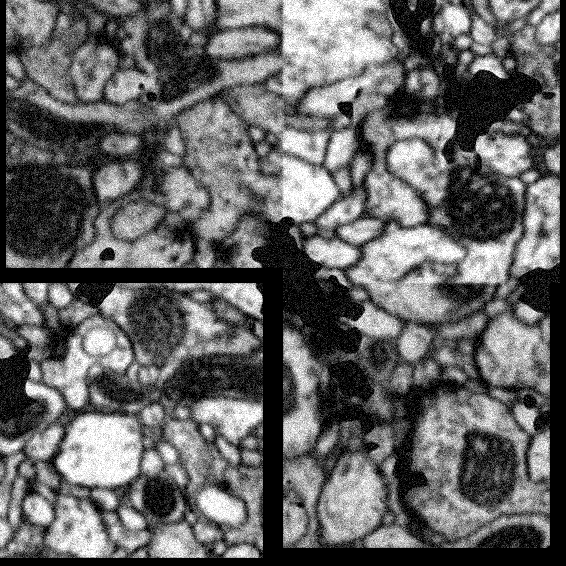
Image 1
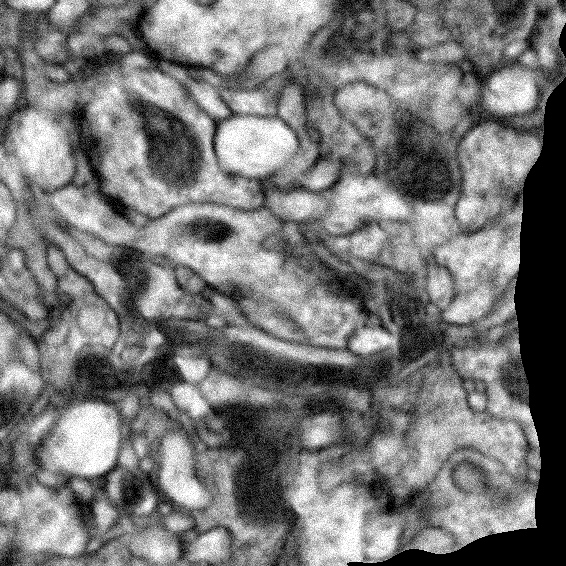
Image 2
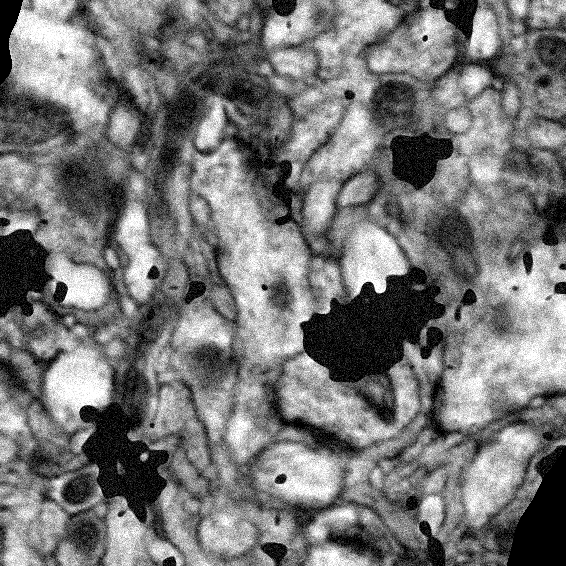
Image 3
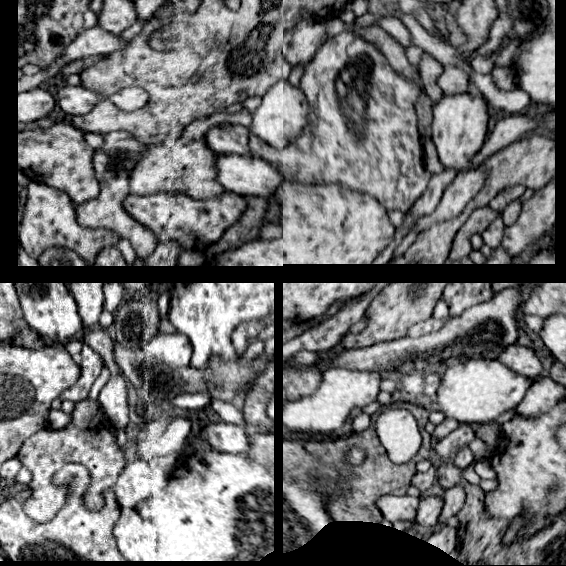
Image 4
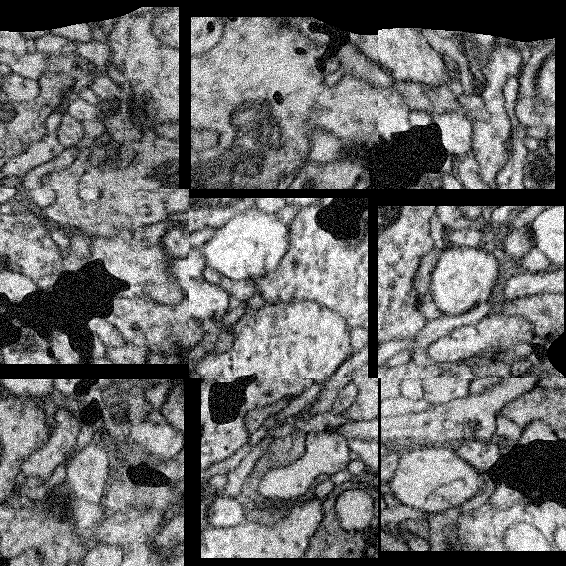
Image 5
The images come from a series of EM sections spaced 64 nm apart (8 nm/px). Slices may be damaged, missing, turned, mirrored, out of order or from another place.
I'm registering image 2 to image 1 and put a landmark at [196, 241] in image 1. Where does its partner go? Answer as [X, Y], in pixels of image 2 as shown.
[393, 498]

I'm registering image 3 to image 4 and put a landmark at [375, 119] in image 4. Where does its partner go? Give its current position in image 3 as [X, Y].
[356, 399]

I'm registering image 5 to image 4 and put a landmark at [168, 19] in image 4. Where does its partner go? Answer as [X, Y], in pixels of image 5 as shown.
[114, 141]

